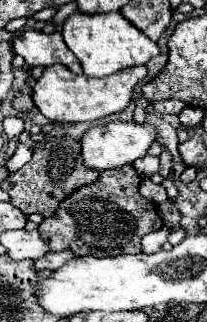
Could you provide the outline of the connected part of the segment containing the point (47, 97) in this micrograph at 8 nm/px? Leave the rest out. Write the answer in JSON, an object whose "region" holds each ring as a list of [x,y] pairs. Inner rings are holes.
{"region":[[[56,63],[56,65],[44,67],[44,73],[34,85],[32,101],[38,107],[38,111],[50,121],[70,121],[70,123],[96,121],[106,115],[124,111],[132,101],[132,91],[136,83],[140,83],[144,77],[146,77],[146,65],[128,67],[128,69],[116,71],[114,75],[94,79],[88,75],[74,75],[68,67],[64,67],[62,63]]]}

